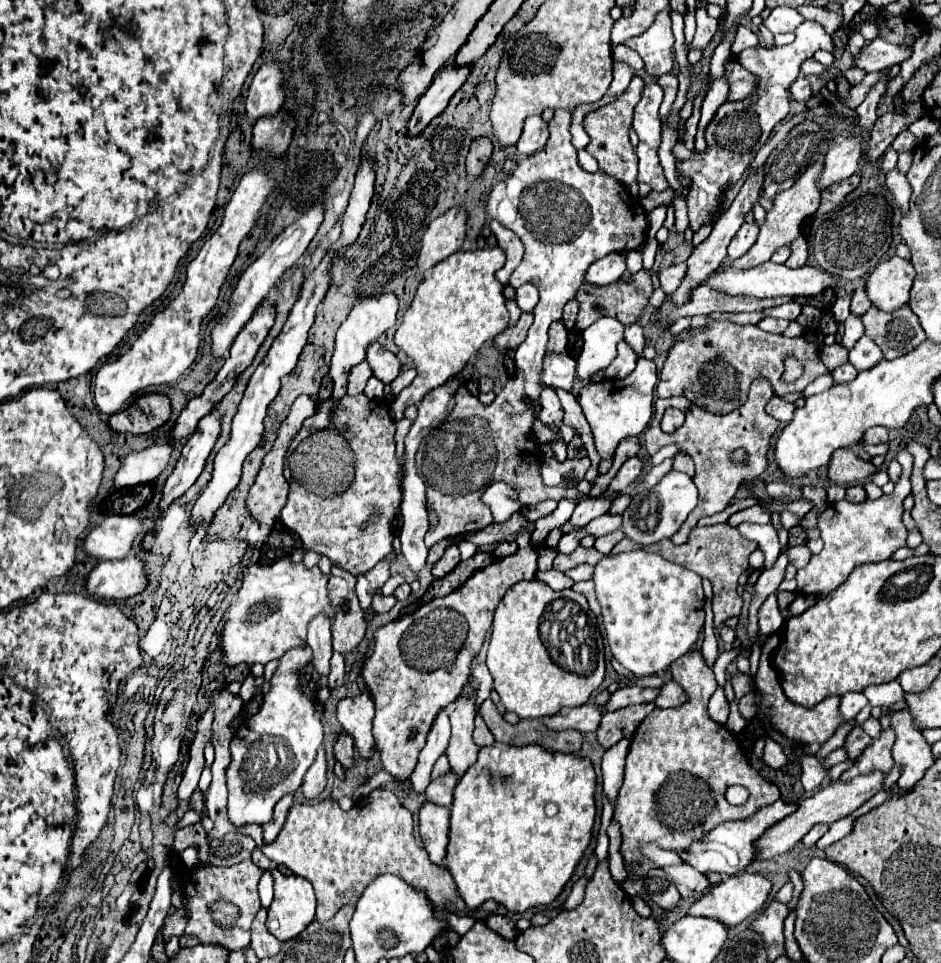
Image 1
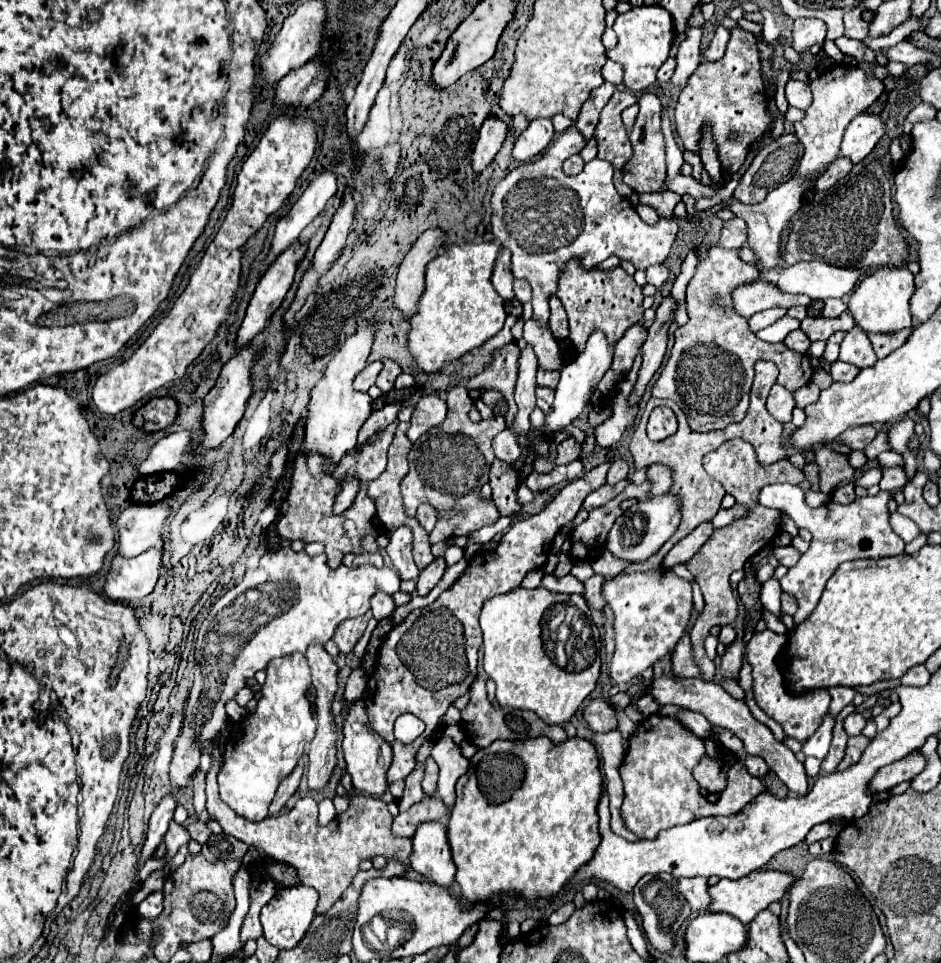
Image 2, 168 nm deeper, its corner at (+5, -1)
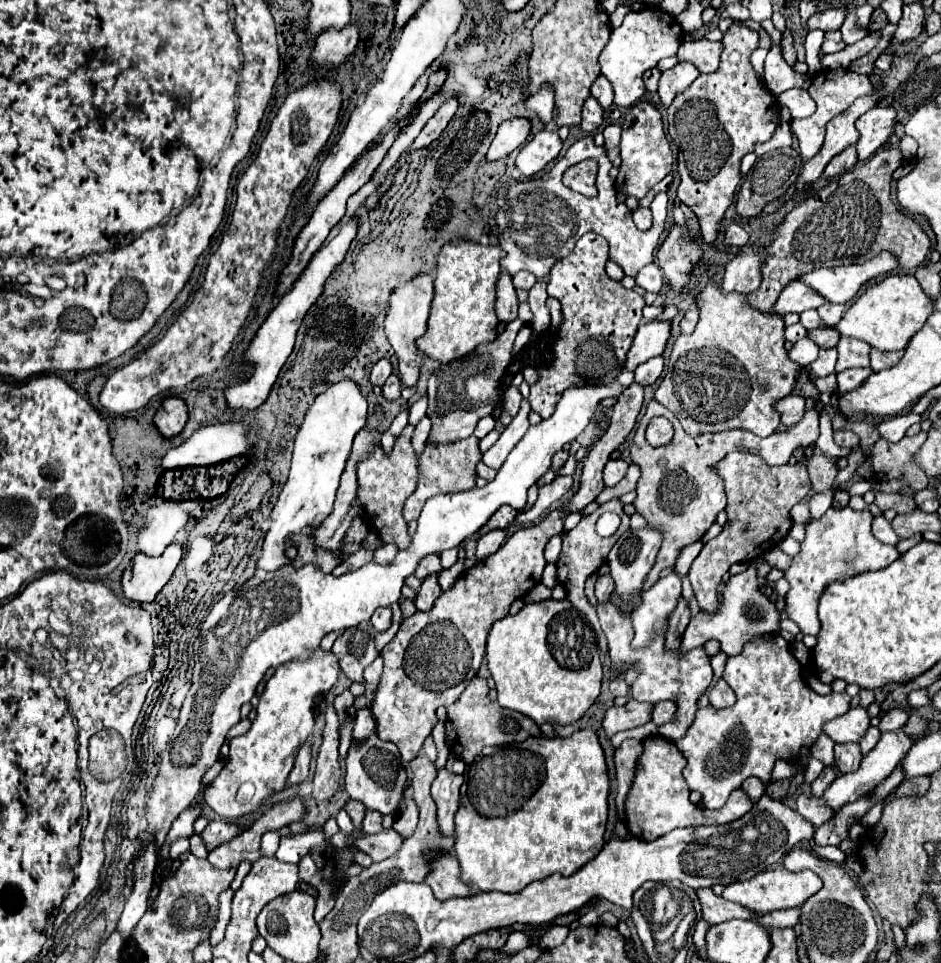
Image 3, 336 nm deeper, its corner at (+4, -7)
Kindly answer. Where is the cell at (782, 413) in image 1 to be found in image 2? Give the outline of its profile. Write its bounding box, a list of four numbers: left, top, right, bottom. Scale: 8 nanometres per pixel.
[766,385,796,423]

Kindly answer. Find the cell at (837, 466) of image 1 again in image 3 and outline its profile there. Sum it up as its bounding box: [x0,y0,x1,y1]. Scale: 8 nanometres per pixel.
[807,453,839,493]

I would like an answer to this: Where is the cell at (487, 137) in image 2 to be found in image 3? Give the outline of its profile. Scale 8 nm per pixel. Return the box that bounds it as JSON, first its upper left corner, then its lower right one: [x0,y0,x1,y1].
[487,117,531,161]

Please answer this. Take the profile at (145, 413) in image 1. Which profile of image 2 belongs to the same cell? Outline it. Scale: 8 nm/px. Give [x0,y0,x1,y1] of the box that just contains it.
[132,397,178,433]

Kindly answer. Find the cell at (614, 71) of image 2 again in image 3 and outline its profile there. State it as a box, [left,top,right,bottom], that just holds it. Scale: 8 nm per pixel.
[591,75,613,111]

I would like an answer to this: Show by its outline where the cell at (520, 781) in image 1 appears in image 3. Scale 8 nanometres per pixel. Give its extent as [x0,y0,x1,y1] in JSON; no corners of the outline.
[455,729,609,893]

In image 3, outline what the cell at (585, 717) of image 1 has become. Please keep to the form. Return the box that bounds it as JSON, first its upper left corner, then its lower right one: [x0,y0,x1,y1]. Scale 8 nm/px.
[603,699,653,737]

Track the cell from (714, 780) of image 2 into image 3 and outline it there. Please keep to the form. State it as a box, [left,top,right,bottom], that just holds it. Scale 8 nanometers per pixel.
[671,635,851,811]

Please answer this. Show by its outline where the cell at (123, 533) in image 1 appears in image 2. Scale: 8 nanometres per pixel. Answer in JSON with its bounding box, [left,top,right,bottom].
[116,505,168,557]

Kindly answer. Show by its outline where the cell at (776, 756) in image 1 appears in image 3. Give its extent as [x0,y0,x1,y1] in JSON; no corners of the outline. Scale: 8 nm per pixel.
[741,777,765,803]

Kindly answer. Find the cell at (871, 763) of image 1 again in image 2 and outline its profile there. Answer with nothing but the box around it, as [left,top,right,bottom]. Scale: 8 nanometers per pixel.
[838,735,872,771]

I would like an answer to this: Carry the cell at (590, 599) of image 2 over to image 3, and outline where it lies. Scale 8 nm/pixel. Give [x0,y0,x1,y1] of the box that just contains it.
[595,575,613,601]

